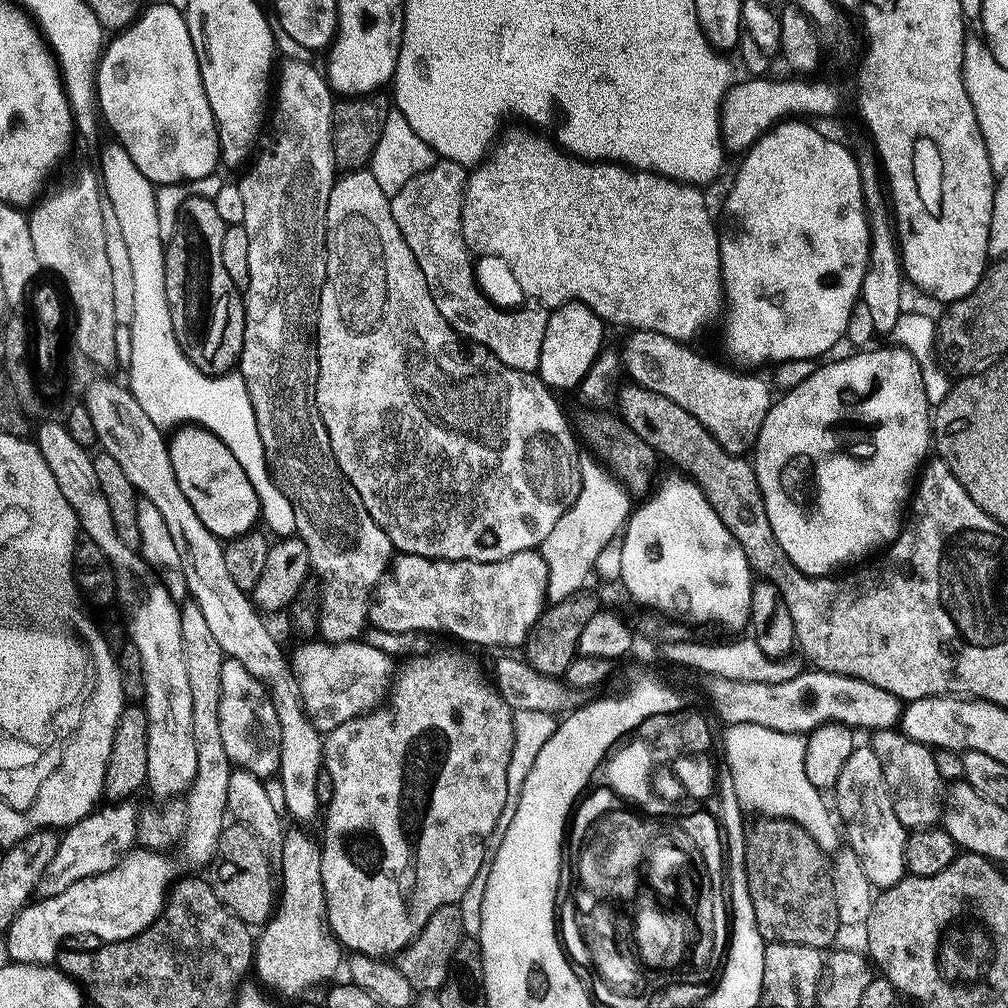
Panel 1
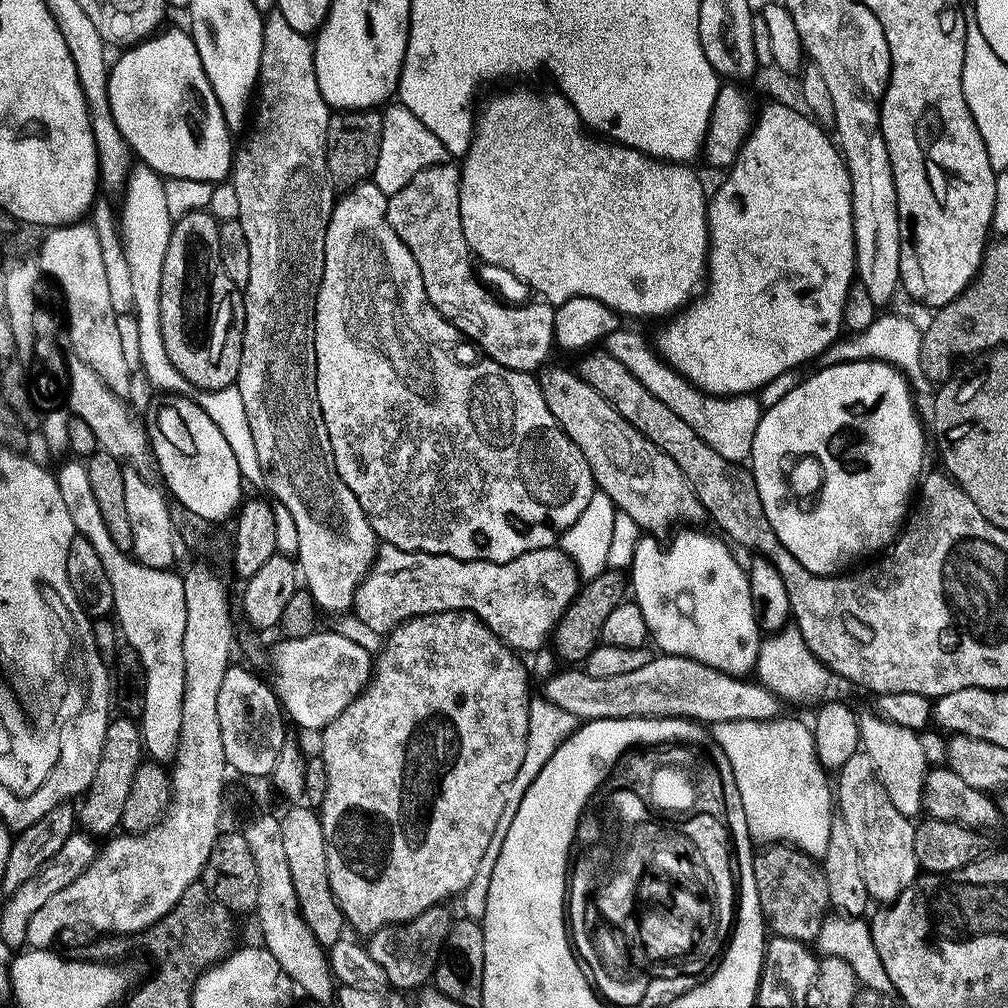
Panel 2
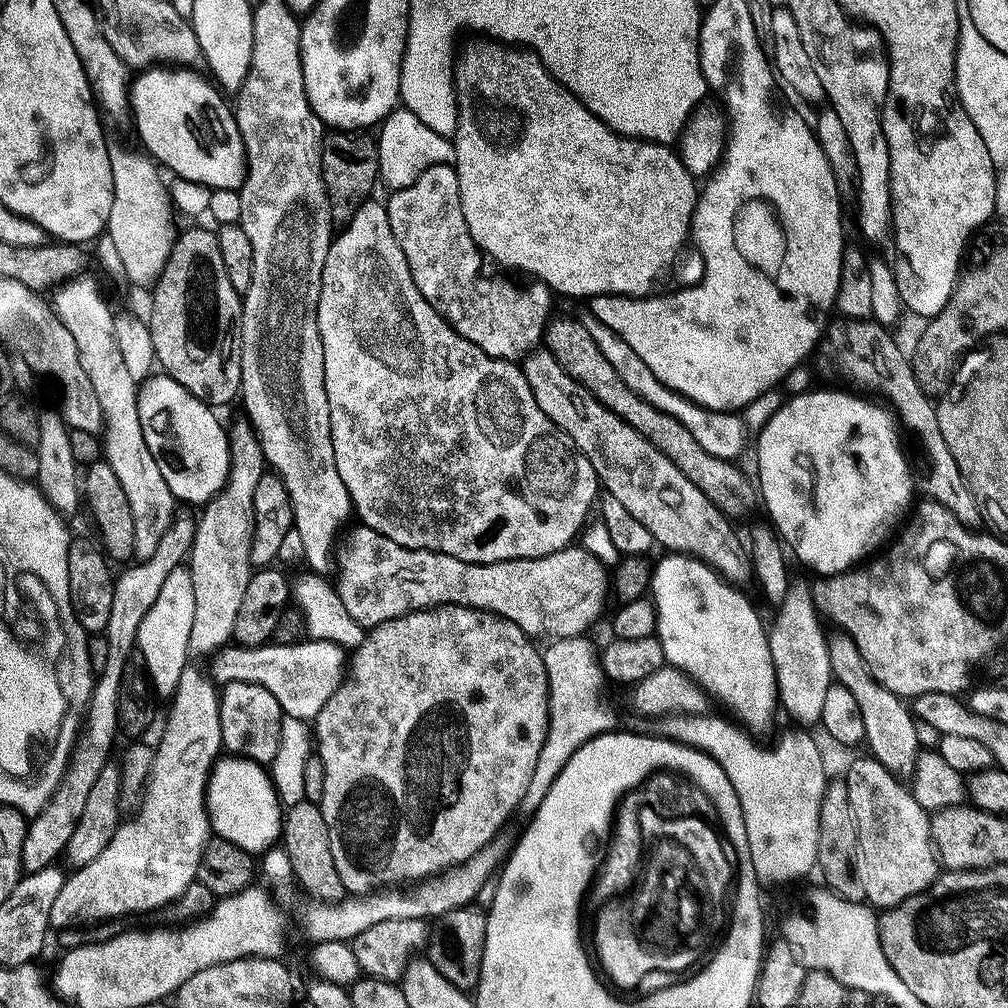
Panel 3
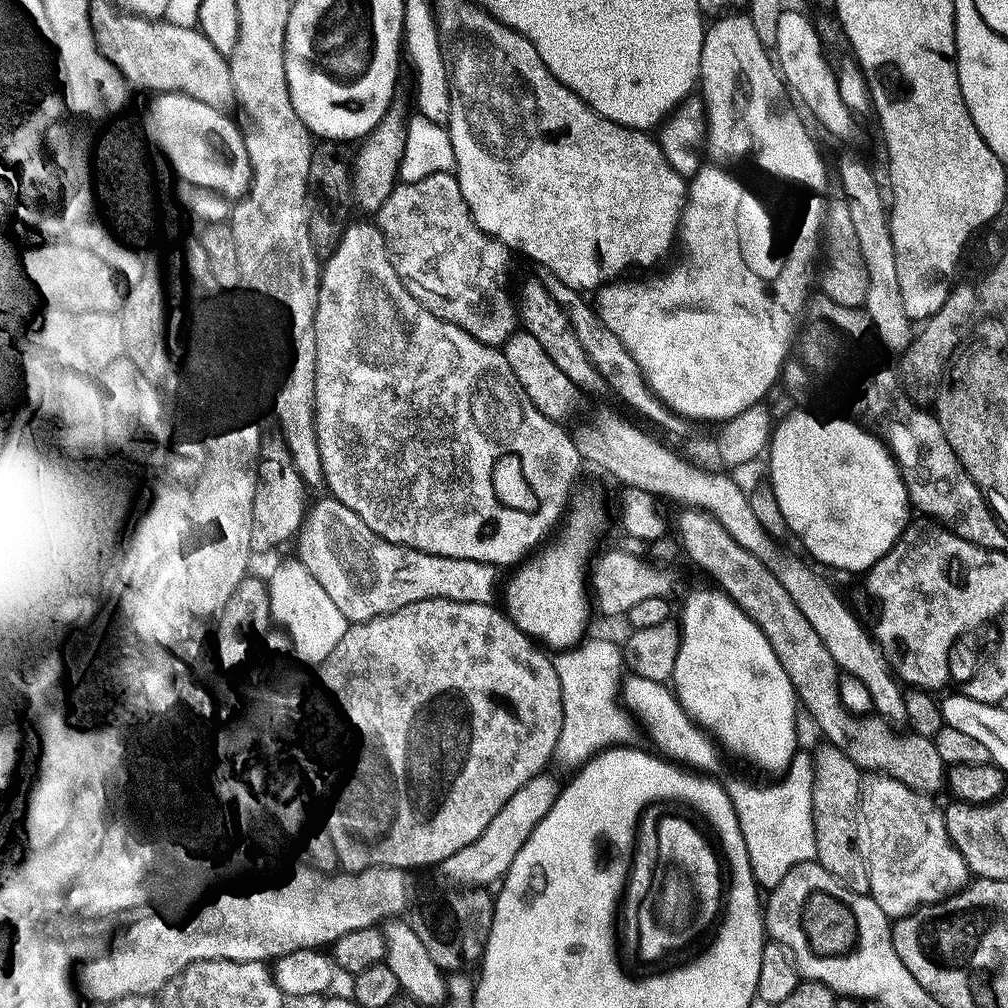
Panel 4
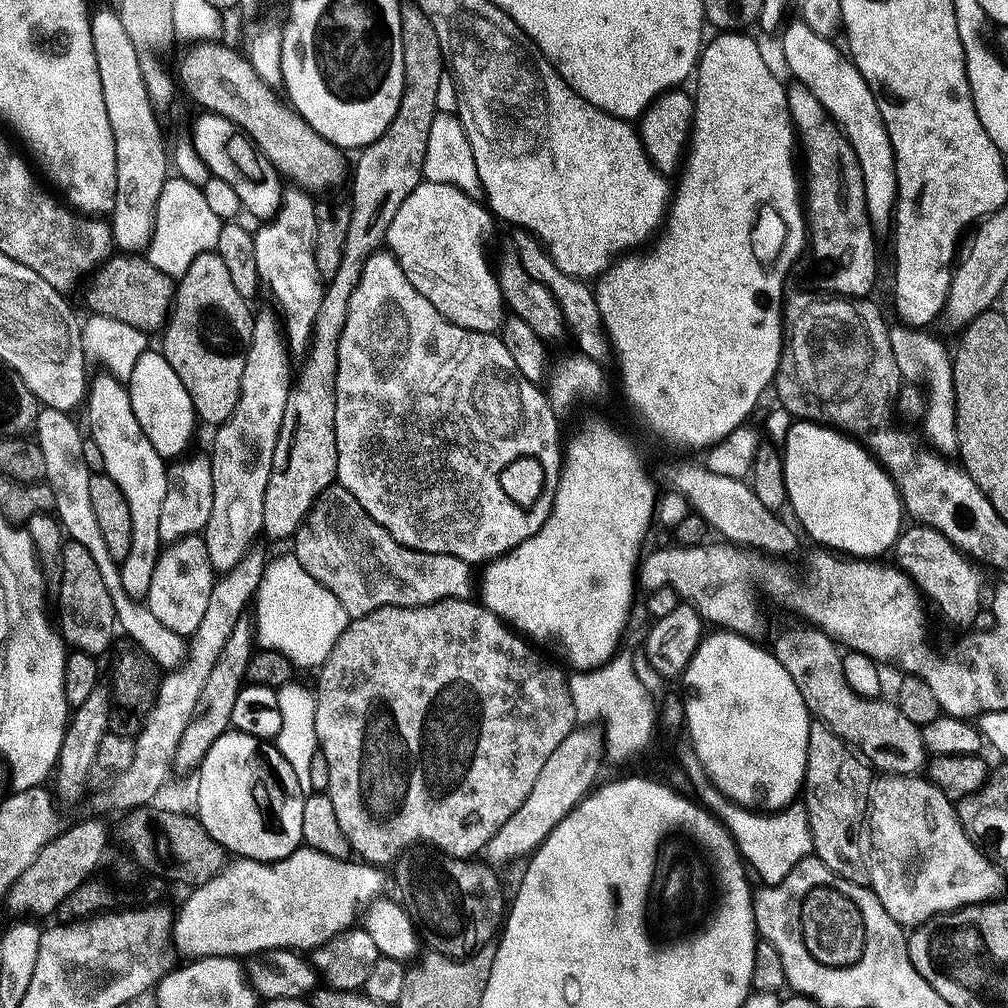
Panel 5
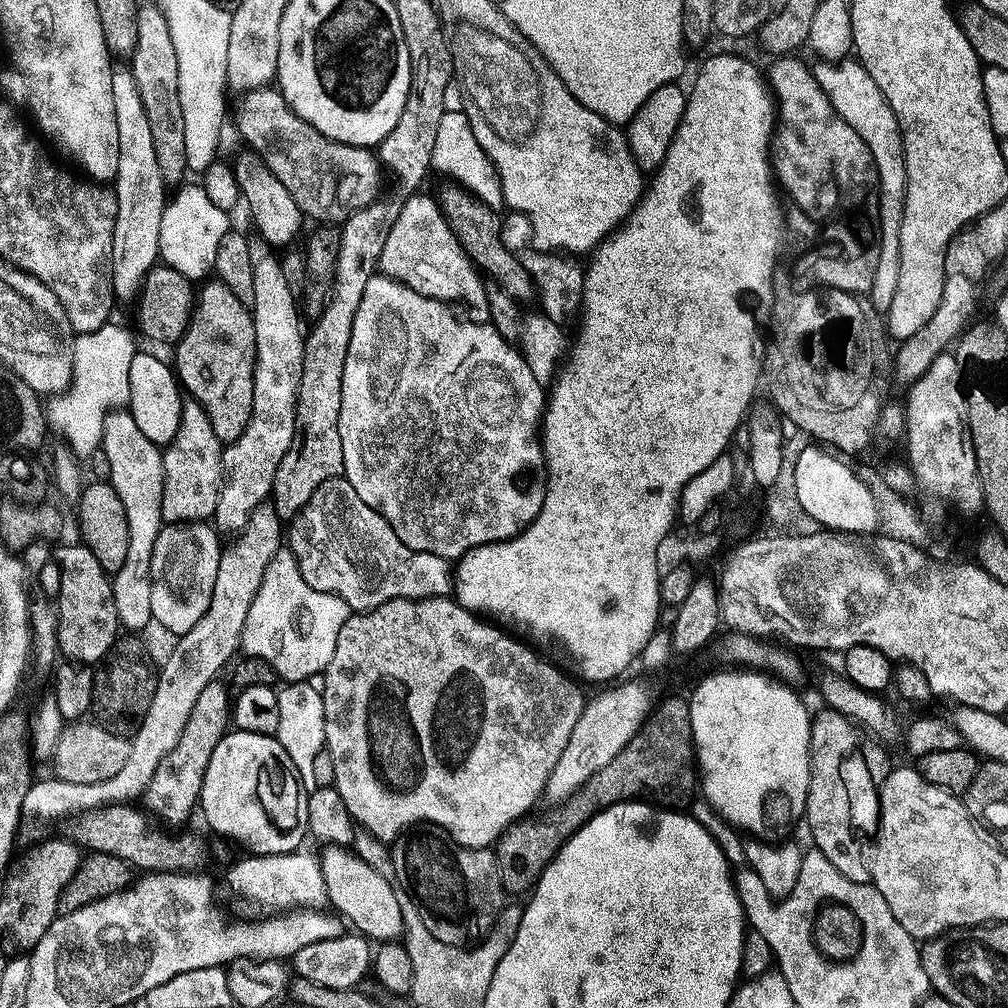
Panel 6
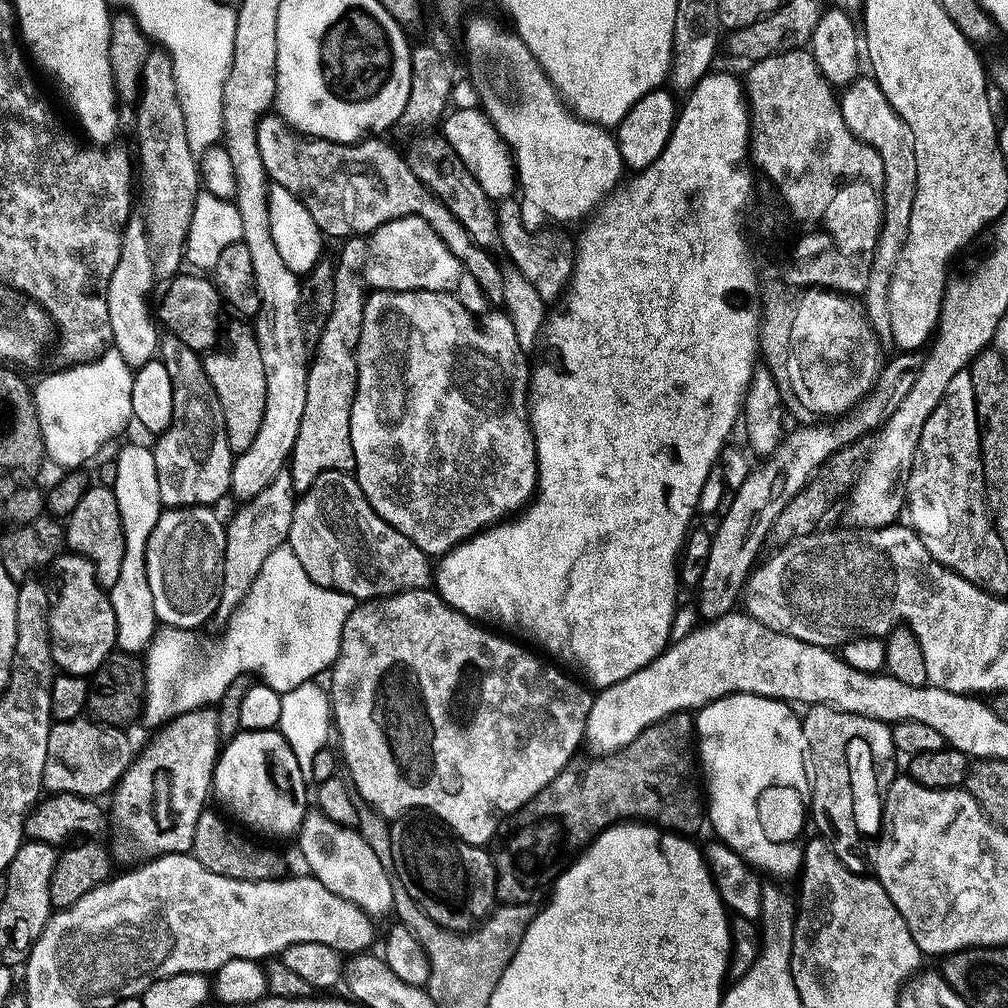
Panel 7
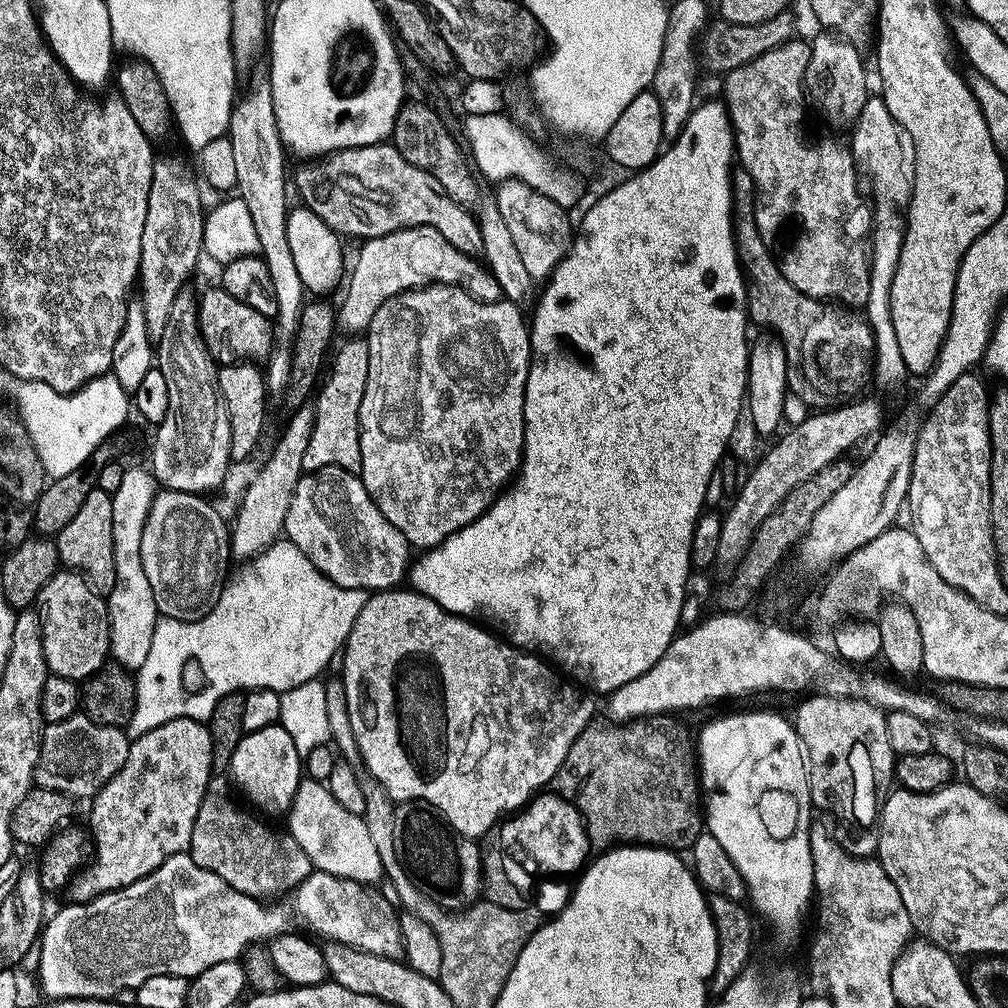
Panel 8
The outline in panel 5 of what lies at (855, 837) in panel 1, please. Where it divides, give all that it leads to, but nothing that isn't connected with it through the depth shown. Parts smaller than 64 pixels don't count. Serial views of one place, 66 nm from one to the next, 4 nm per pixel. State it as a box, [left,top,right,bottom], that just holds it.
[868,775,1005,930]

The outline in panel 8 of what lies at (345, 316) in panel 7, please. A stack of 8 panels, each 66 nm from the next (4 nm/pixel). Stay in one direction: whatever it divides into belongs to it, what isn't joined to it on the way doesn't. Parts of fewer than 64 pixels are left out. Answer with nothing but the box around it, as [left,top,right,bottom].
[305,338,370,473]

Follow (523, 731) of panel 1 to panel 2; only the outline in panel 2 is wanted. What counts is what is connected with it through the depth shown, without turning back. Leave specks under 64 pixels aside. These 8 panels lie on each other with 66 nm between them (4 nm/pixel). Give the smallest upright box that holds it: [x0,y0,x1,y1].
[462,698,577,922]

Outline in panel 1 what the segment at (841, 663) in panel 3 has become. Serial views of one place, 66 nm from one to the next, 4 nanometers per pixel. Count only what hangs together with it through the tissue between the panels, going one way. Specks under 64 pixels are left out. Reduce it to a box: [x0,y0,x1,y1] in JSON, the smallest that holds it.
[870,730,946,830]

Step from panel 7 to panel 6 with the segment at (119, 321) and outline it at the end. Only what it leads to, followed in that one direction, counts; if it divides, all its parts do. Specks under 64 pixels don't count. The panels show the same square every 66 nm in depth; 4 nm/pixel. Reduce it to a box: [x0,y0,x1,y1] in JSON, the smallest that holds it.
[112,70,170,301]

